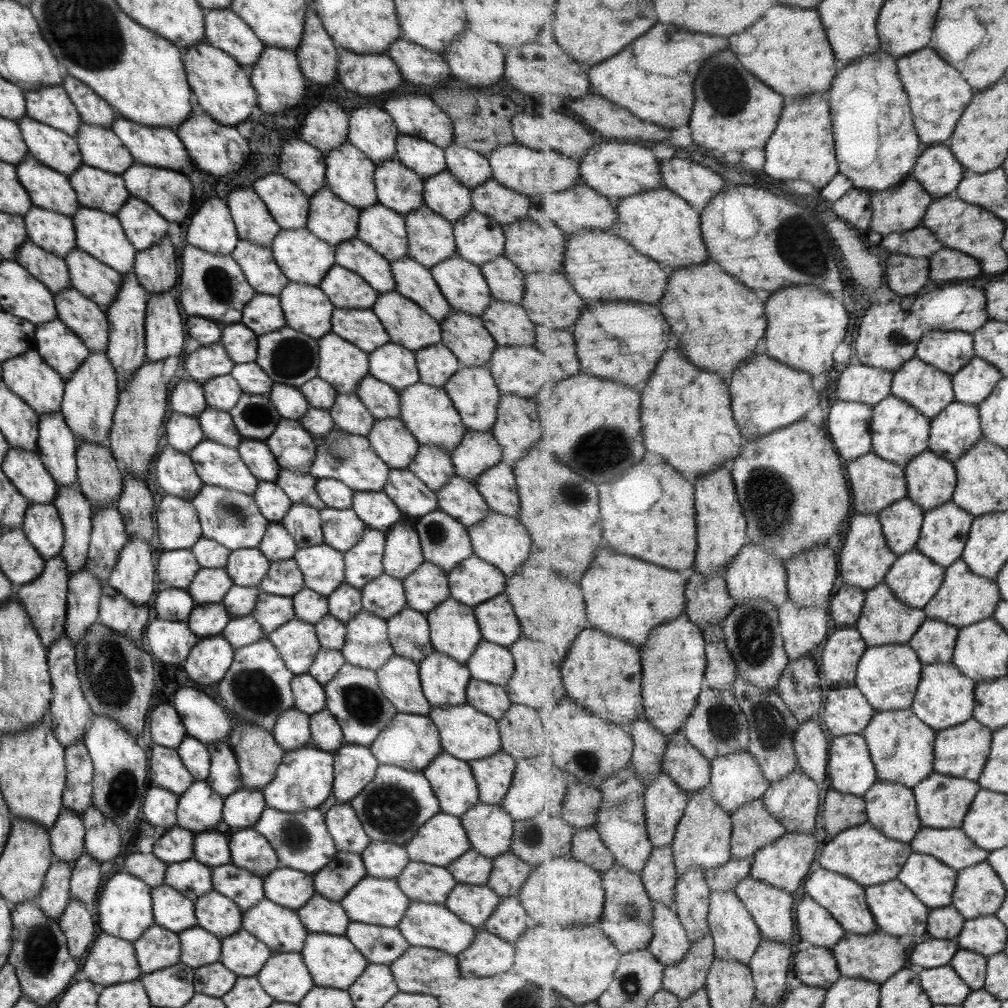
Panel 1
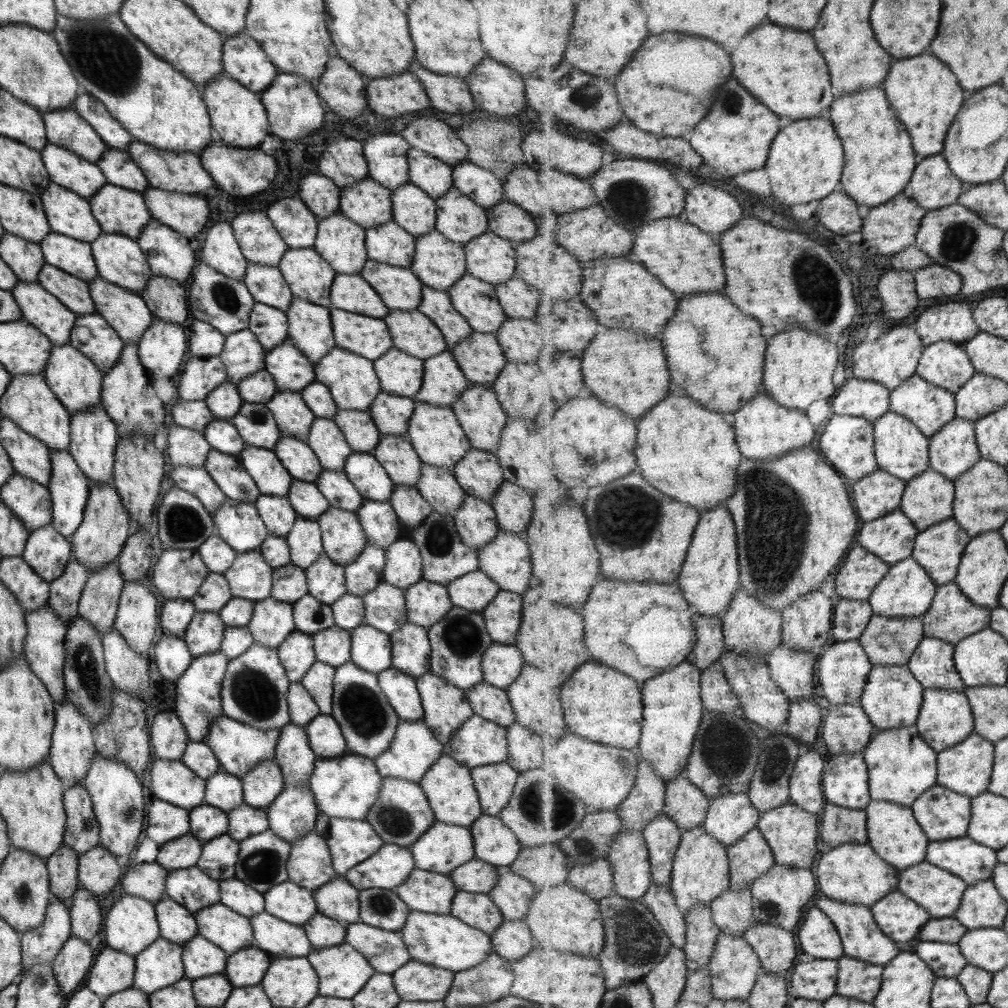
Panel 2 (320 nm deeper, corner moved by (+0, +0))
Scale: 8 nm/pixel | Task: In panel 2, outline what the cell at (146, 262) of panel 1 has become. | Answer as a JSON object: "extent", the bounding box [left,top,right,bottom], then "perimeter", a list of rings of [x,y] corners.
{"extent":[139,276,187,325],"perimeter":[[[152,276],[139,294],[152,317],[159,321],[181,325],[187,317],[187,296],[178,282],[170,278]]]}

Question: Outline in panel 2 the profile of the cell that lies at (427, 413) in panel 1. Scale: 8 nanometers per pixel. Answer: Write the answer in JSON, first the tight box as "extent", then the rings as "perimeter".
{"extent":[405,400,471,472],"perimeter":[[[416,400],[413,402],[414,409],[408,422],[405,438],[411,444],[422,464],[446,468],[452,472],[452,468],[471,448],[455,415],[447,406],[433,406]]]}

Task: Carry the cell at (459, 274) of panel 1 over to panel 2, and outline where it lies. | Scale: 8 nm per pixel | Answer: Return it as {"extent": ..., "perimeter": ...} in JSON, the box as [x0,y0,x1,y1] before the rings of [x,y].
{"extent":[446,273,506,335],"perimeter":[[[465,273],[446,292],[452,308],[474,332],[495,335],[506,319],[498,304],[494,286],[488,282]]]}

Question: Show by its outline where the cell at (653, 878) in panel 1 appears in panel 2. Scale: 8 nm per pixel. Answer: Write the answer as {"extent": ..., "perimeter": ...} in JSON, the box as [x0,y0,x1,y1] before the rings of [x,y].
{"extent":[642,882,687,948],"perimeter":[[[654,882],[650,886],[648,893],[642,898],[663,930],[672,938],[672,946],[685,948],[687,936],[687,923],[685,916],[681,913],[681,908],[677,906],[672,887],[659,886]]]}

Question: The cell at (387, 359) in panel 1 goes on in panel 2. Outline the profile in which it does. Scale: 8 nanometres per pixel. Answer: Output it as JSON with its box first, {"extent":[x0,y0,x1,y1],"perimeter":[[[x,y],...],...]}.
{"extent":[372,347,423,399],"perimeter":[[[391,347],[372,362],[380,392],[412,399],[420,389],[423,361]]]}

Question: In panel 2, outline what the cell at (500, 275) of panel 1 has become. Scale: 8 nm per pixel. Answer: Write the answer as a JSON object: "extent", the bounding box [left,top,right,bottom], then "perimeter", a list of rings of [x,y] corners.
{"extent":[494,276,540,321],"perimeter":[[[513,276],[495,285],[494,291],[507,319],[523,318],[535,321],[535,312],[540,300],[536,288]]]}

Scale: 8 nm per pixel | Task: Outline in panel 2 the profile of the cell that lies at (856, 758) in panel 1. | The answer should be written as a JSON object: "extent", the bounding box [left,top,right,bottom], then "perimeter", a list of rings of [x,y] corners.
{"extent":[824,753,872,809],"perimeter":[[[863,753],[831,756],[824,773],[826,801],[849,809],[867,809],[872,802],[868,763]]]}

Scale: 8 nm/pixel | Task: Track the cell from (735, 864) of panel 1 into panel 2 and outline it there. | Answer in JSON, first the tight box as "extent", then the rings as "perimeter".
{"extent":[710,888,755,934],"perimeter":[[[751,888],[724,892],[710,903],[713,921],[727,934],[744,934],[755,924]]]}

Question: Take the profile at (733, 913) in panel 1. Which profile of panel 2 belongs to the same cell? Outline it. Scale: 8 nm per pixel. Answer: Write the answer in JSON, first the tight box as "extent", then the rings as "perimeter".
{"extent":[708,932,765,1000],"perimeter":[[[722,932],[708,967],[712,974],[714,998],[725,1000],[748,1000],[757,984],[757,979],[765,972],[757,951],[744,936]]]}

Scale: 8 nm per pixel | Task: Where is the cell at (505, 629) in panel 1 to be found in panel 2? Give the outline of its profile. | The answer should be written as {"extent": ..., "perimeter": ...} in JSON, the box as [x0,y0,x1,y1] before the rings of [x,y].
{"extent":[480,590,521,644],"perimeter":[[[499,590],[480,612],[489,638],[497,644],[513,644],[521,622],[521,596]]]}

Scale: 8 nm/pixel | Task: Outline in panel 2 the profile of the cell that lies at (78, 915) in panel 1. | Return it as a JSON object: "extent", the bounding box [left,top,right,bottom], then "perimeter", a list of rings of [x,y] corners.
{"extent":[50,936,93,997],"perimeter":[[[75,936],[69,937],[50,962],[56,985],[65,997],[77,990],[93,962],[93,949]]]}

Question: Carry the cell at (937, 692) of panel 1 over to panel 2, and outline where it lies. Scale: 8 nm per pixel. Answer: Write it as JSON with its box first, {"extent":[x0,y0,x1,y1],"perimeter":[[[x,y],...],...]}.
{"extent":[916,688,976,753],"perimeter":[[[927,688],[916,725],[919,734],[939,753],[963,742],[975,730],[976,721],[971,702],[964,691]]]}

